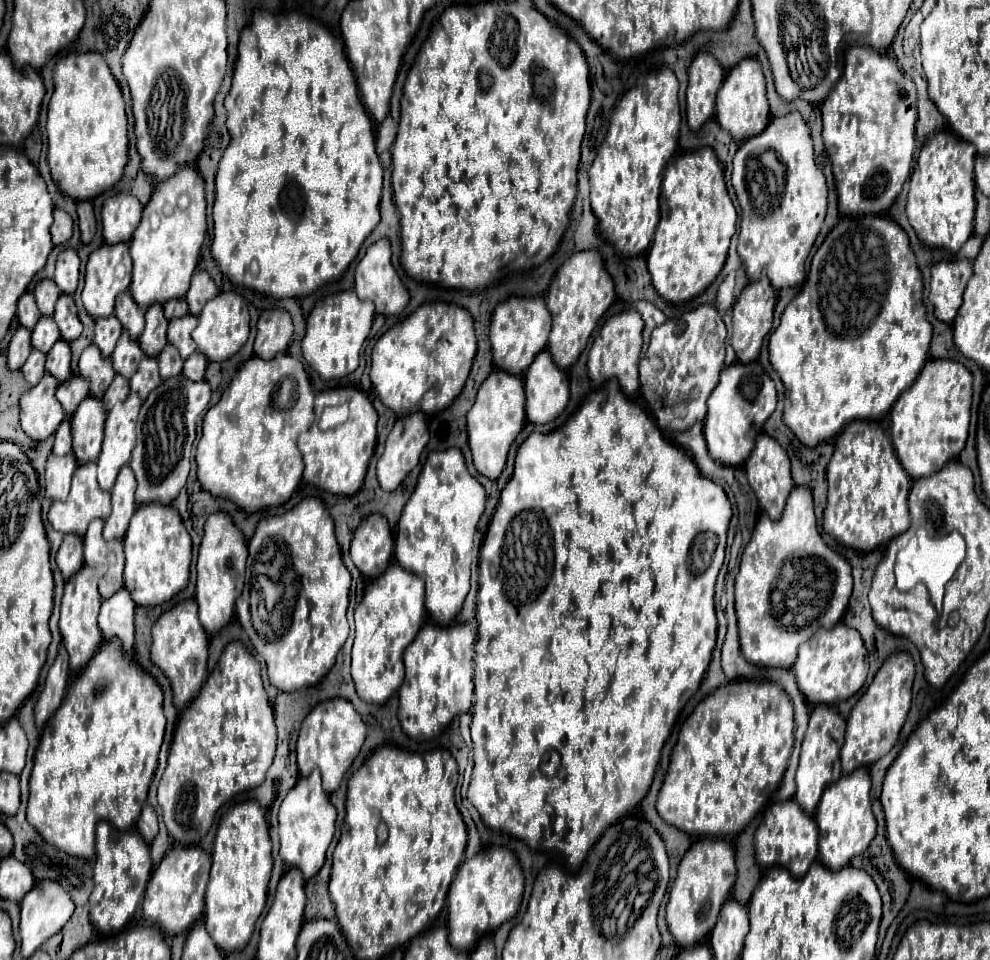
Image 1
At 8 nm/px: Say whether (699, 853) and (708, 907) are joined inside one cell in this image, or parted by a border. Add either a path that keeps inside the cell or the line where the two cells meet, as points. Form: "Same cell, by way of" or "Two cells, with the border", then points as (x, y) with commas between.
Same cell, by way of (690, 874), (697, 887)

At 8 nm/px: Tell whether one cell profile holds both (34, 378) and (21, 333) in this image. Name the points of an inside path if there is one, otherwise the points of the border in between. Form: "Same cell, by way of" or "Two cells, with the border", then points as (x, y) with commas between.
Two cells, with the border (21, 370), (23, 368), (23, 365), (27, 362), (29, 355), (31, 354), (31, 349), (34, 348)

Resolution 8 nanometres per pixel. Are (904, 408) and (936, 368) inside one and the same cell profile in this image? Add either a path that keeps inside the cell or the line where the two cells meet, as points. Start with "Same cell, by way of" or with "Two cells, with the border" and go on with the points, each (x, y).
Same cell, by way of (927, 378)

